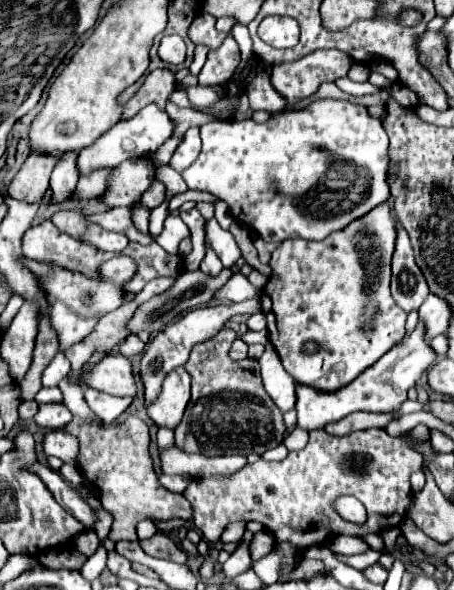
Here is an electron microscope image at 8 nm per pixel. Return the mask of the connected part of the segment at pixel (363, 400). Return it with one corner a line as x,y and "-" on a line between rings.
421,325
415,327
415,331
405,337
395,349
383,355
383,361
377,361
371,365
371,369
363,371
355,381
347,383
345,387
337,391
317,391
315,387
295,383
297,393
297,425
311,431
321,429
331,421
339,421
341,417
353,413
353,411
375,411
375,413
395,413
399,405
407,399
407,389
417,383
417,379
437,361
437,355
433,349
423,341
423,329

